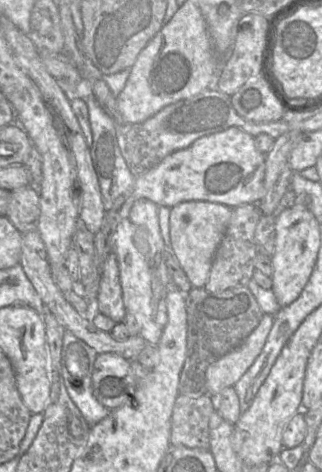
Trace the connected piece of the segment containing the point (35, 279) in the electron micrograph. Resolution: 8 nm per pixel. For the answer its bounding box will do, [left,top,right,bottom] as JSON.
[20,230,148,360]

